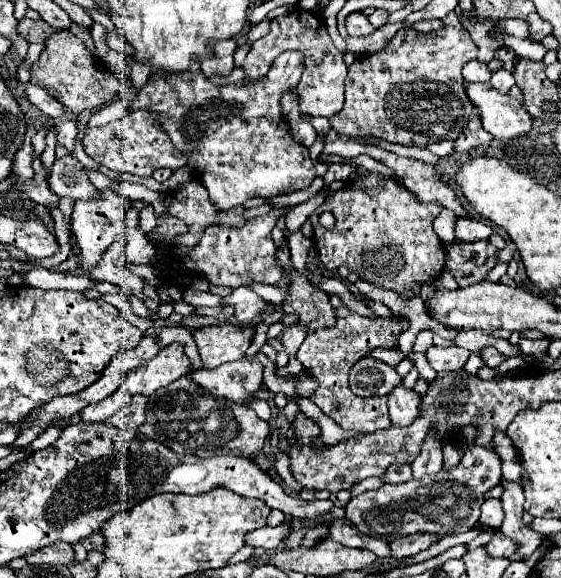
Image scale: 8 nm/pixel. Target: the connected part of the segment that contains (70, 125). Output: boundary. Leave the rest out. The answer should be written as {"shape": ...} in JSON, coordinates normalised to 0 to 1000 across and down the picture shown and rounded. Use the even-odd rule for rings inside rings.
{"shape":[[[114,206],[100,220],[103,220],[103,251],[114,251],[121,261],[132,261],[132,240],[139,234],[139,206]]]}

